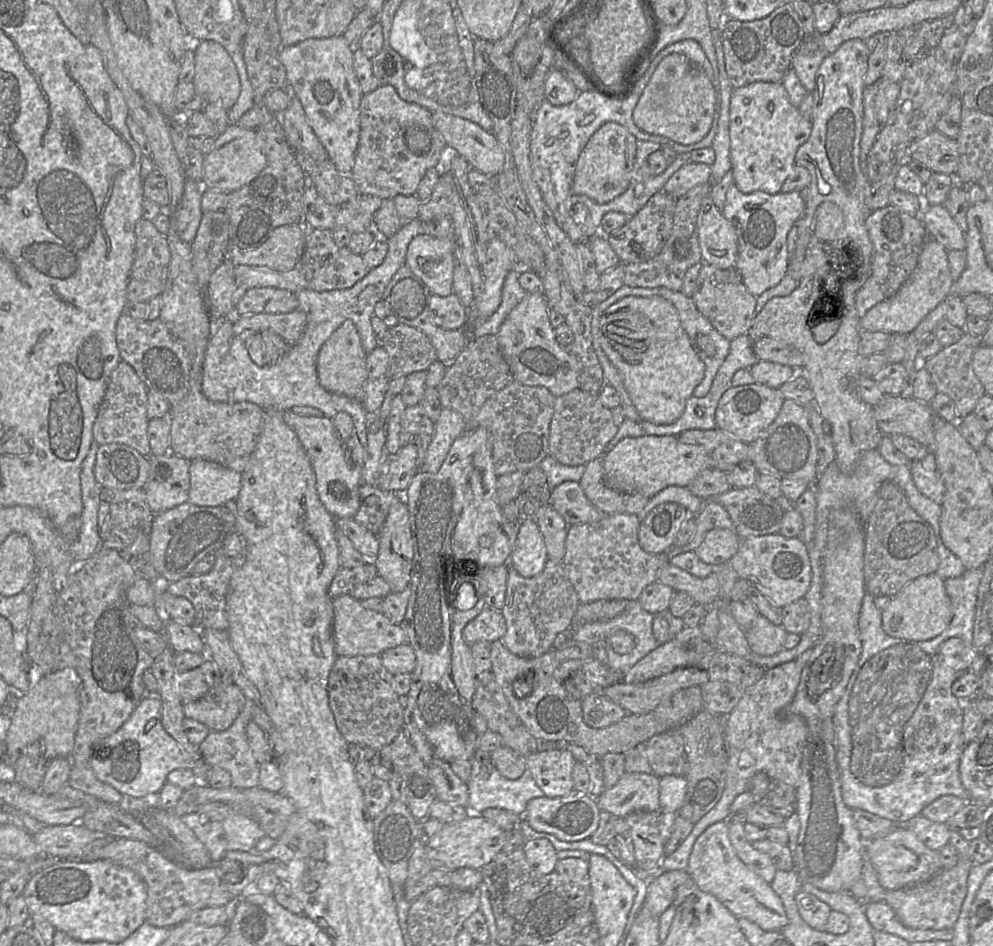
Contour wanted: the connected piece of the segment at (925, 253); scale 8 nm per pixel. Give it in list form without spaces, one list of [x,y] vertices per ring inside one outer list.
[[[927,236],[918,263],[910,277],[892,297],[876,304],[861,319],[860,328],[869,332],[907,335],[939,303],[945,300],[953,284],[947,250]]]

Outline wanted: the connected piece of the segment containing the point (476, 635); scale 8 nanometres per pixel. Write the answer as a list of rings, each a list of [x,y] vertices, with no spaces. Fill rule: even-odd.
[[[484,607],[474,619],[467,623],[463,629],[463,638],[470,645],[478,641],[493,643],[501,640],[506,631],[506,621],[502,612]]]

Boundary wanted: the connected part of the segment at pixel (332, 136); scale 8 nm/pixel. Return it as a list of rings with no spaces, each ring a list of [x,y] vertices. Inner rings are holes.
[[[343,35],[310,38],[285,45],[280,53],[292,95],[301,101],[314,133],[337,170],[343,174],[351,174],[360,137],[359,115],[363,93],[353,68],[353,53]]]

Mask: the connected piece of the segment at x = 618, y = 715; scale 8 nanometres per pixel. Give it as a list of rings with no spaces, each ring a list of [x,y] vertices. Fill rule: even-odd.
[[[592,693],[581,701],[586,725],[600,729],[621,721],[627,712],[602,694]]]

